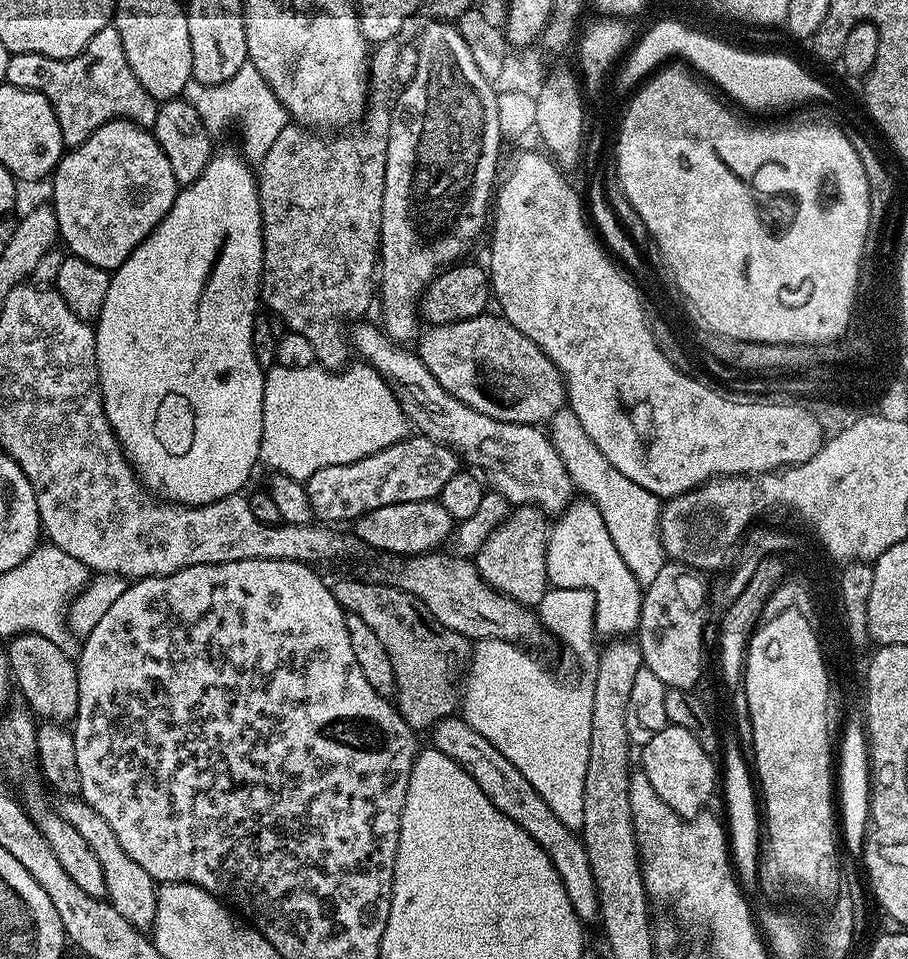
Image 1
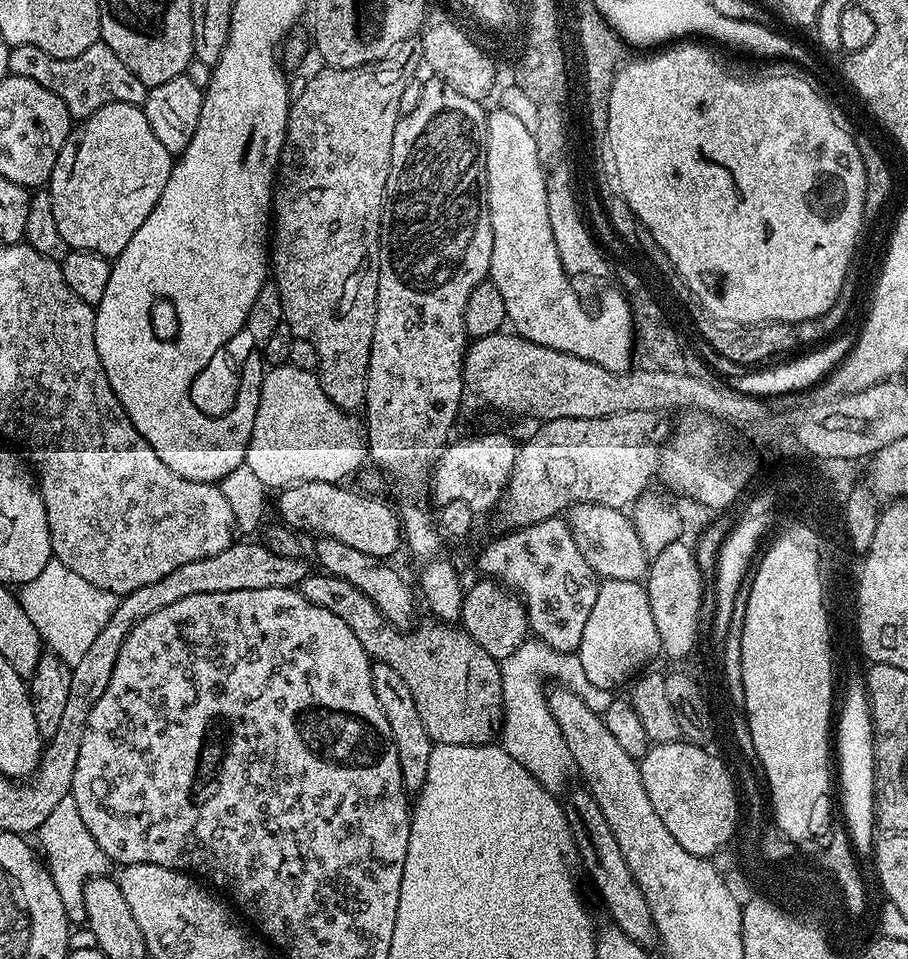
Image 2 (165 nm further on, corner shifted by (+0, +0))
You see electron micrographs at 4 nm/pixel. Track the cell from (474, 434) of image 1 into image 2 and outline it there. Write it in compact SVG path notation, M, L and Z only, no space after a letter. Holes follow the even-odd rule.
M574 504L566 513L566 523L574 534L578 550L582 550L582 558L590 562L597 577L604 580L638 581L647 577L650 557L627 511L597 504Z

